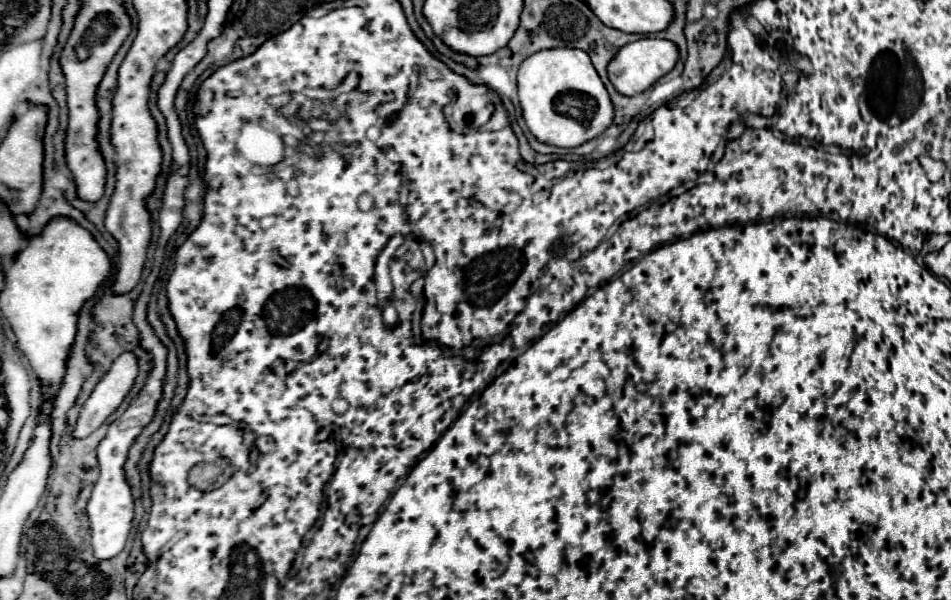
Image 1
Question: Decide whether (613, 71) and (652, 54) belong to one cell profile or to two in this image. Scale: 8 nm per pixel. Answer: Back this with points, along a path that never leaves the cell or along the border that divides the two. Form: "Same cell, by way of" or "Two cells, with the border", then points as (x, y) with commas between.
Same cell, by way of (632, 63)

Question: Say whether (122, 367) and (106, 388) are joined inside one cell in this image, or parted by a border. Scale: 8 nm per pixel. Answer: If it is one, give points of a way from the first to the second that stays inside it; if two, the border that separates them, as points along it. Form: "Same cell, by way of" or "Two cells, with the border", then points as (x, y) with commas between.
Same cell, by way of (113, 378)

